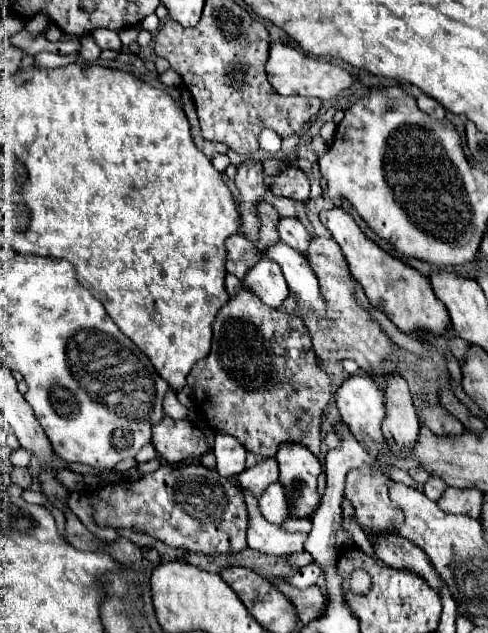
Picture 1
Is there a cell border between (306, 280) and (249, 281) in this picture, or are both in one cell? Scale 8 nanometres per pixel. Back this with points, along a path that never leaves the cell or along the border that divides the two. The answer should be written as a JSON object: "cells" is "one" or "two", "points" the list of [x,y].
{"cells":"two","points":[[264,255],[271,257],[273,260],[276,260],[276,263],[280,265],[286,283],[288,284],[289,292],[291,292],[291,294]]}

